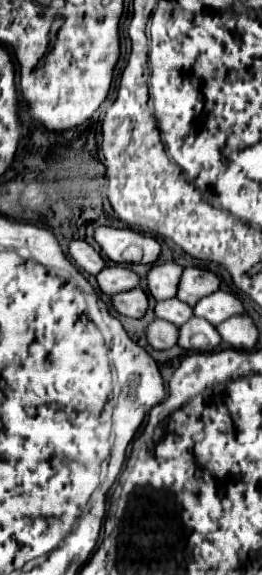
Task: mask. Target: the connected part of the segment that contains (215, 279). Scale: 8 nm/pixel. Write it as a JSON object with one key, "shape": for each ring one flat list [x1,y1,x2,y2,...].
{"shape":[[187,267,183,271,183,277,181,277,181,283,179,283,177,299,185,301,187,305,193,307,195,301,199,301,207,293,219,289,219,285,221,285,221,279,213,271,199,269,199,267]]}

